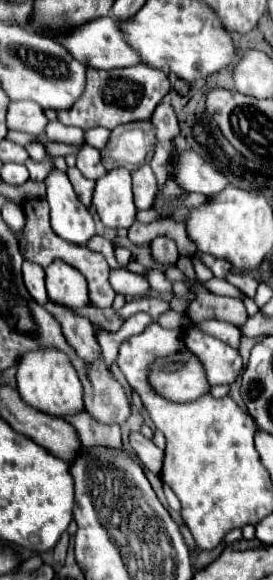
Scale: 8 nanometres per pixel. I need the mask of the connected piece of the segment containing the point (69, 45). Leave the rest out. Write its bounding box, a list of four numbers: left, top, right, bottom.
[62,16,142,70]

